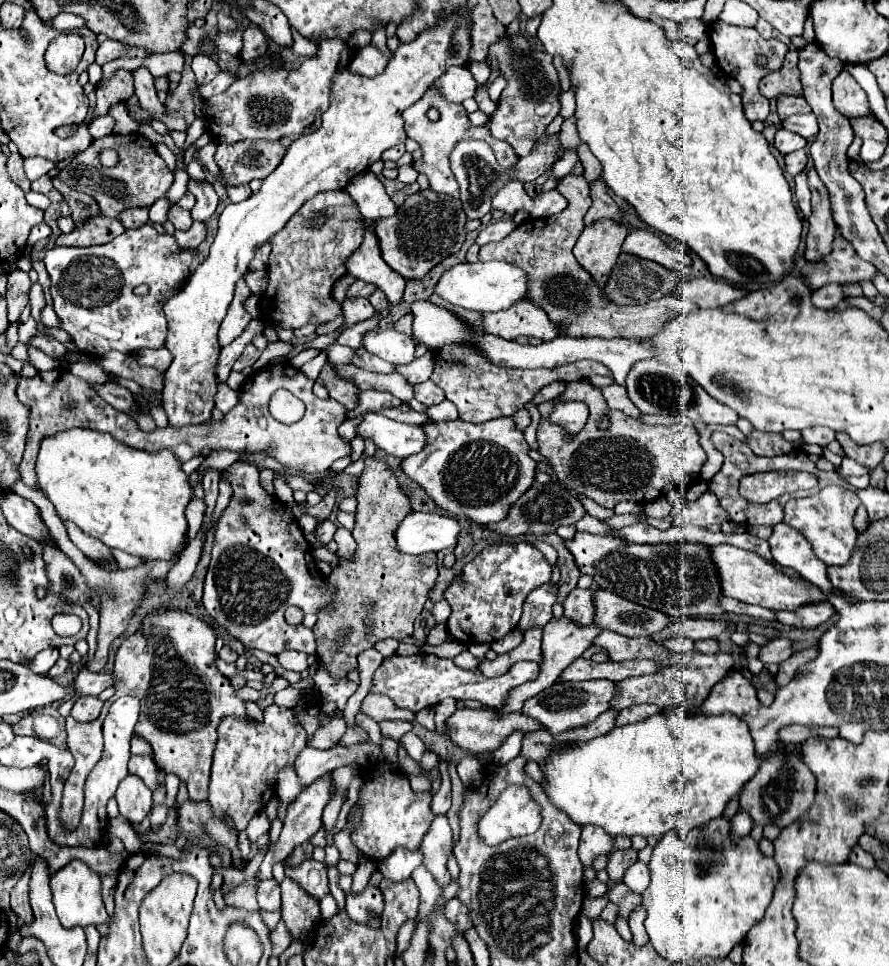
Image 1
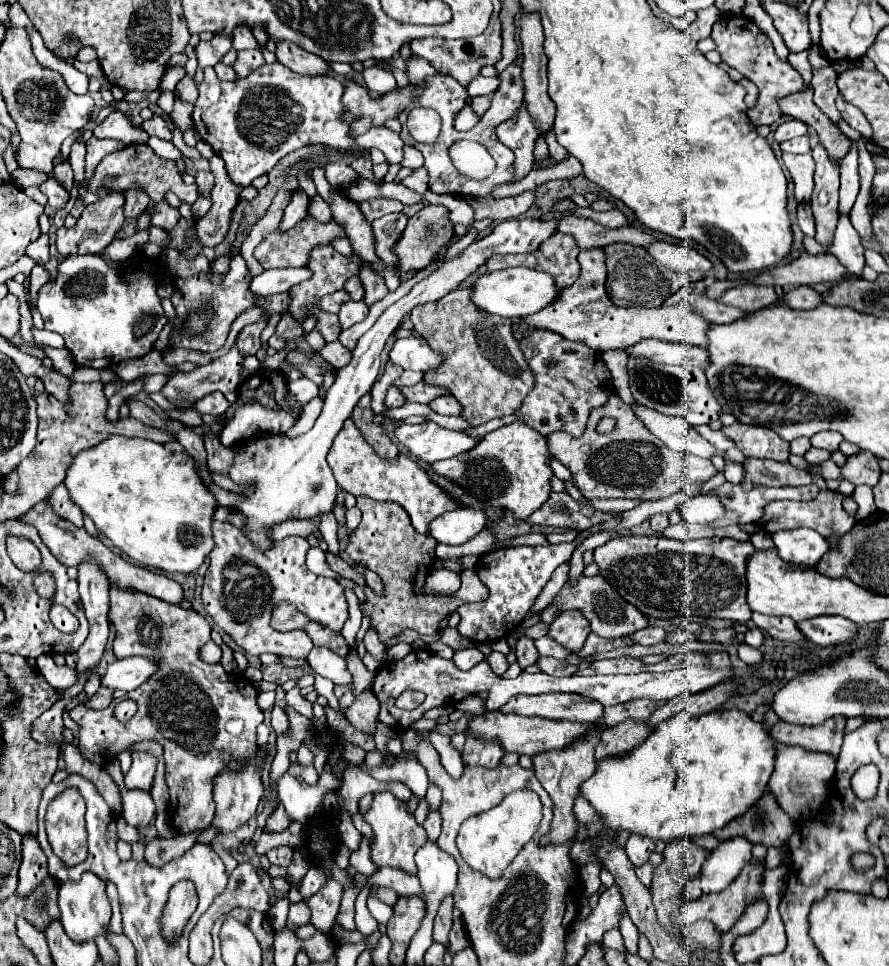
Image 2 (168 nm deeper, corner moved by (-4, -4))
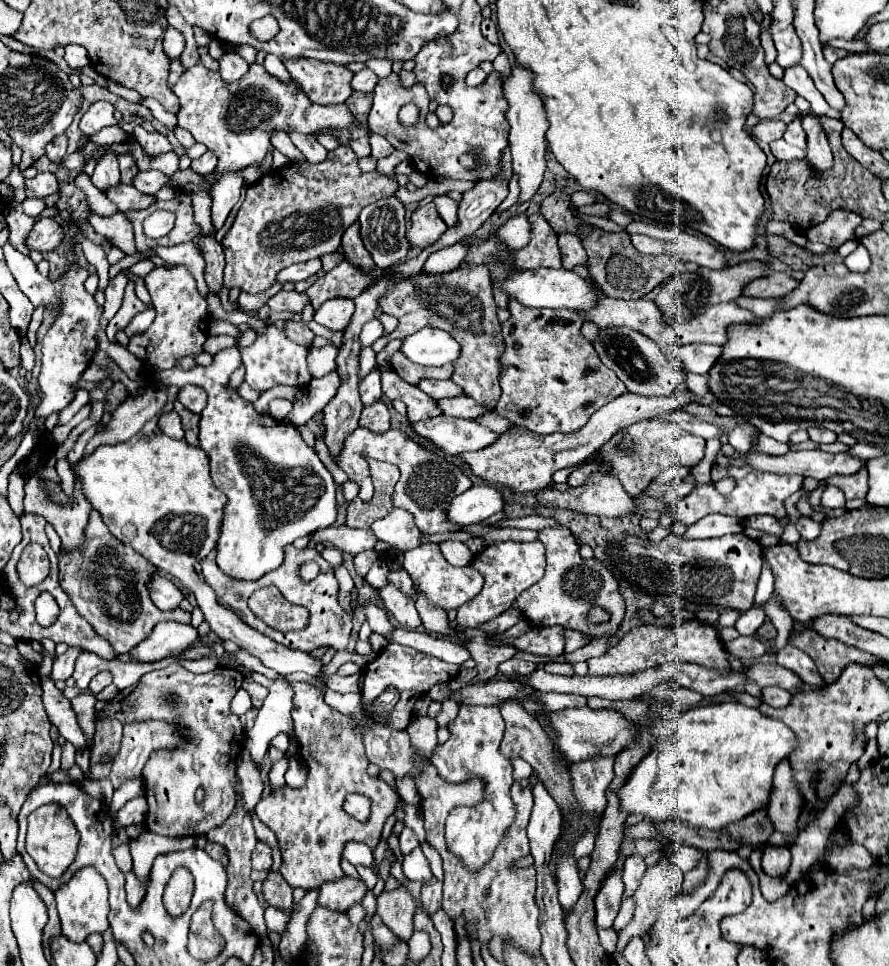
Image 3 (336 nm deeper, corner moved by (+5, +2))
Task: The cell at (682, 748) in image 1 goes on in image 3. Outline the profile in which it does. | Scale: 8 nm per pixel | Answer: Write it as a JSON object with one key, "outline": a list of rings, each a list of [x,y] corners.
{"outline":[[[722,702],[692,708],[675,721],[659,719],[659,737],[653,740],[652,750],[634,766],[630,778],[616,790],[620,810],[626,814],[642,814],[650,822],[666,822],[668,818],[680,818],[692,826],[722,828],[730,822],[742,820],[746,814],[766,806],[772,786],[774,766],[792,754],[796,738],[788,726],[778,720],[762,716],[756,708],[748,708],[740,702]]]}

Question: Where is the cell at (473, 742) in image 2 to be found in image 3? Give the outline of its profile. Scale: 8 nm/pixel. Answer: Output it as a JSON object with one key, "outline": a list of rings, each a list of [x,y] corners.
{"outline":[[[462,704],[458,716],[448,724],[448,730],[450,730],[450,740],[444,742],[442,746],[438,746],[440,750],[434,752],[434,758],[430,758],[430,762],[438,768],[438,774],[442,774],[442,778],[446,778],[450,782],[462,782],[462,780],[468,780],[474,776],[484,778],[486,780],[486,796],[474,808],[454,808],[450,812],[450,816],[446,820],[446,844],[448,844],[448,850],[454,856],[458,856],[468,870],[480,872],[490,862],[494,850],[504,840],[506,830],[512,826],[512,822],[516,818],[514,800],[510,796],[510,786],[514,782],[512,764],[508,758],[504,758],[498,752],[498,746],[500,746],[500,740],[504,734],[504,718],[500,714],[500,708],[496,708],[496,706],[466,706],[466,704]]]}

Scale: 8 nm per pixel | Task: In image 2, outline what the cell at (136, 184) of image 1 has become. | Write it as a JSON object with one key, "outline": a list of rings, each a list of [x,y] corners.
{"outline":[[[131,144],[131,146],[125,146],[123,150],[117,150],[117,152],[111,152],[109,156],[105,156],[99,162],[99,166],[95,170],[95,176],[93,176],[93,182],[91,182],[91,190],[97,192],[99,196],[105,196],[109,190],[125,192],[127,188],[135,188],[135,186],[145,188],[153,202],[161,202],[163,194],[167,190],[175,192],[185,202],[195,202],[197,196],[199,196],[195,184],[191,184],[191,186],[183,184],[181,172],[179,172],[175,162],[159,158],[147,144]]]}

